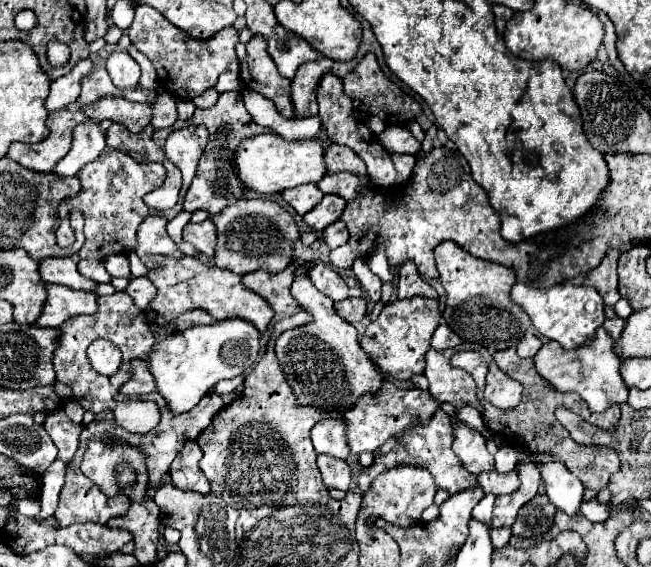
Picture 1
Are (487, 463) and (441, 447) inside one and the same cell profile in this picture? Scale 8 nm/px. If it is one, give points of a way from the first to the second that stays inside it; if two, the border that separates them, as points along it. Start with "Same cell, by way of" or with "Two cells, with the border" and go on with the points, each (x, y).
Two cells, with the border (452, 425), (454, 435), (452, 444), (453, 453), (455, 453), (455, 455), (457, 455), (457, 457), (461, 460), (462, 466), (470, 474), (476, 476)

